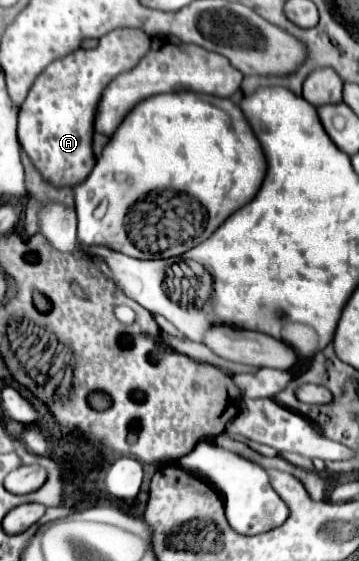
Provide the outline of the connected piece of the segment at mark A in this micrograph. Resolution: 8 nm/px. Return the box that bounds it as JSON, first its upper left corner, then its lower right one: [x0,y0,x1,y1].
[18,28,150,188]

